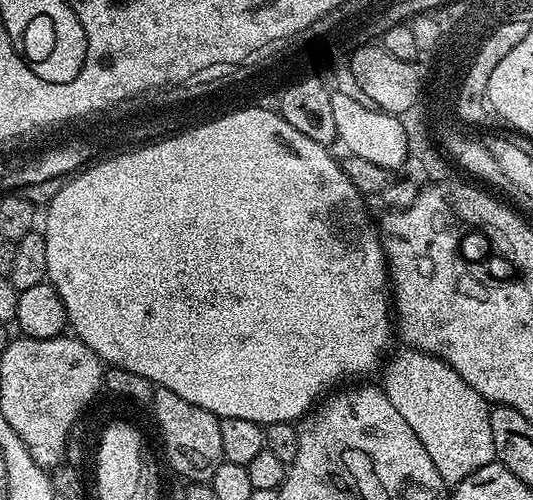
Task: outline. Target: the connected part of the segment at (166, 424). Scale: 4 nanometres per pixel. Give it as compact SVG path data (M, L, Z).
M163 386L155 389L152 409L171 468L180 477L186 478L187 483L209 482L216 468L224 461L220 448L220 420L212 412L196 404L188 404L184 396L176 396L176 392L168 392L168 388Z

